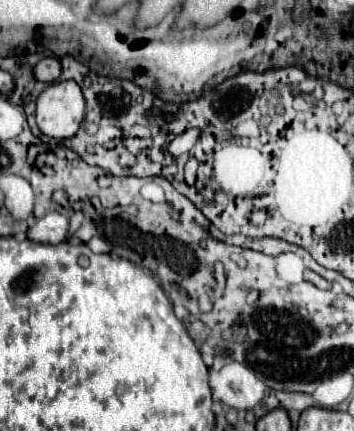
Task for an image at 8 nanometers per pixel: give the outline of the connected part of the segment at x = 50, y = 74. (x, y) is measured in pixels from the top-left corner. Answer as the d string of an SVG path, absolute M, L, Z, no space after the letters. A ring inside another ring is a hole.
M43 58L33 68L33 76L39 82L55 82L59 78L59 74L61 74L61 64L57 58Z

